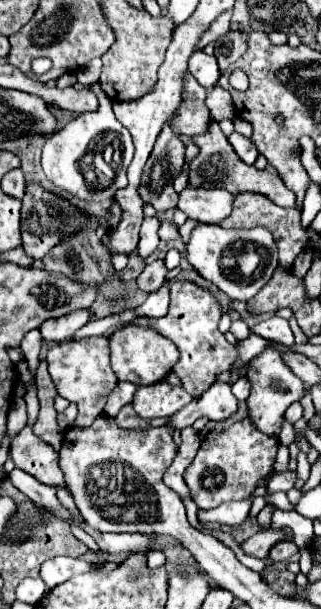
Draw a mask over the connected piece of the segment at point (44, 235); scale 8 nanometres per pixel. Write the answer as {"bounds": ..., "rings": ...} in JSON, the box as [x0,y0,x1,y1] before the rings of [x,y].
{"bounds":[22,184,122,258],"rings":[[[28,184],[26,186],[26,194],[22,198],[22,246],[24,246],[28,256],[44,258],[62,240],[66,240],[70,236],[76,236],[78,232],[84,232],[90,226],[90,222],[96,222],[96,226],[106,224],[108,230],[114,230],[120,220],[122,220],[122,208],[118,206],[118,202],[114,202],[106,210],[104,216],[94,220],[86,212],[78,210],[76,206],[72,206],[66,198],[62,198],[58,194],[54,196],[54,192],[42,188],[40,184]]]}

